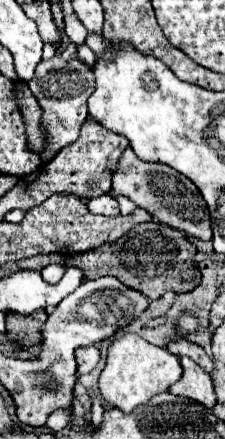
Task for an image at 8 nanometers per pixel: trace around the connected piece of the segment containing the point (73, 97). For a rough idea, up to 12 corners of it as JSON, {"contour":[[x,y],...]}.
{"contour":[[70,44],[40,60],[28,88],[50,134],[42,156],[78,138],[92,68]]}

